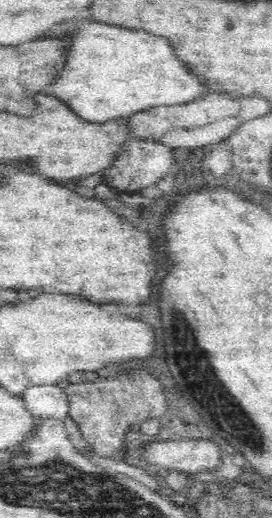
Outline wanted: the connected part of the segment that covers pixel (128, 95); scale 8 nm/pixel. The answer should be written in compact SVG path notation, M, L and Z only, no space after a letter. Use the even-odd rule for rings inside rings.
M83 17L61 21L41 35L41 39L61 37L67 41L65 65L47 89L85 121L109 121L111 118L126 118L142 109L187 103L208 90L204 81L189 75L175 59L177 56L165 37Z

